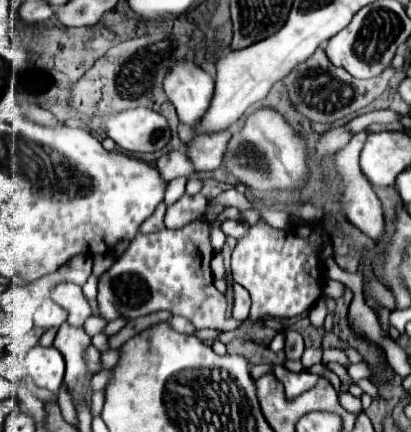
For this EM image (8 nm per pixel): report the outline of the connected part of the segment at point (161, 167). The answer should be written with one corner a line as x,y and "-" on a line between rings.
170,151
170,153
162,155
156,161
156,167
158,167
158,173
162,173
162,177
166,177
166,181
176,179
180,175
188,177
194,173
192,163
188,161
188,157
182,151

